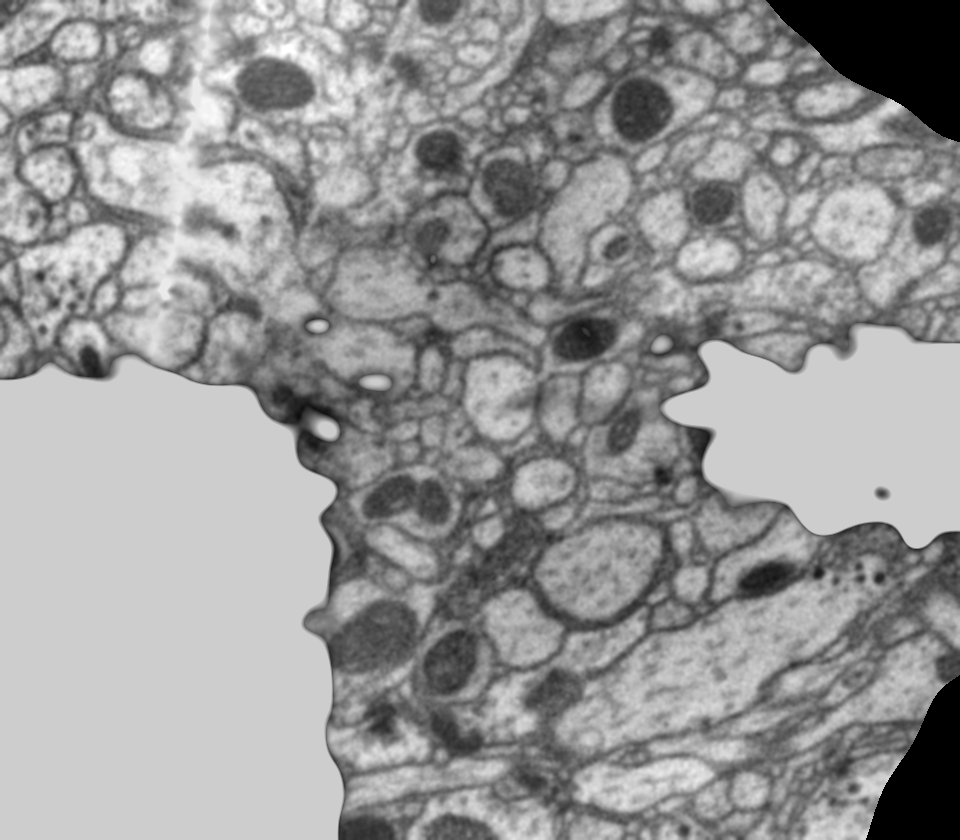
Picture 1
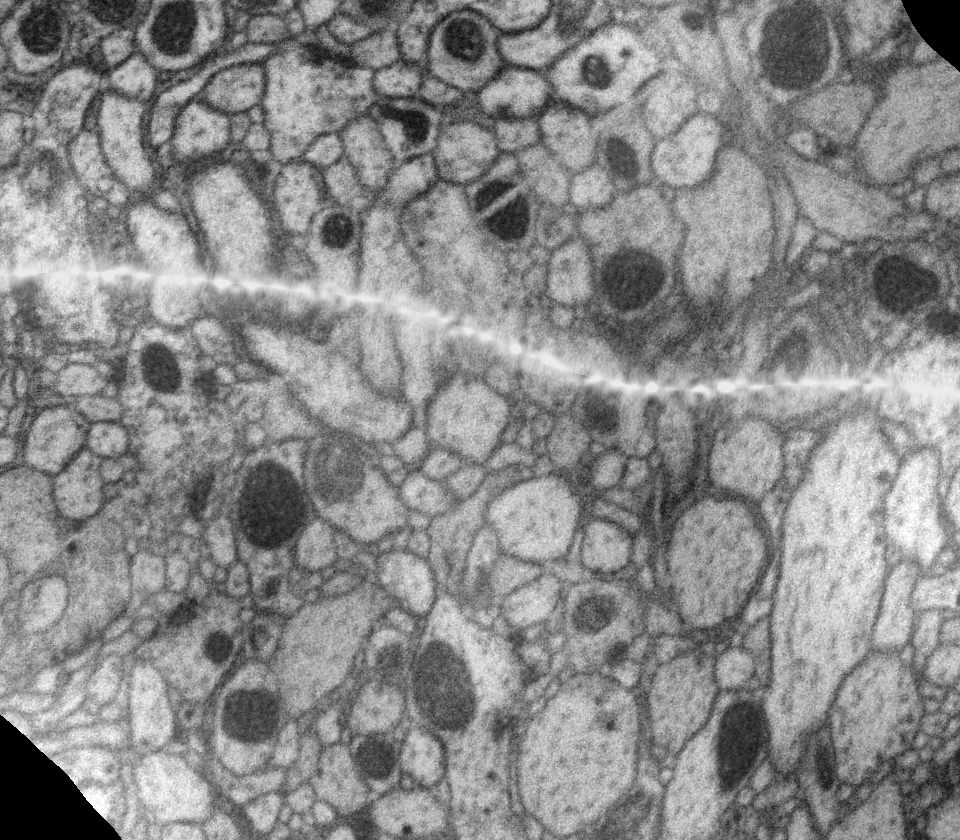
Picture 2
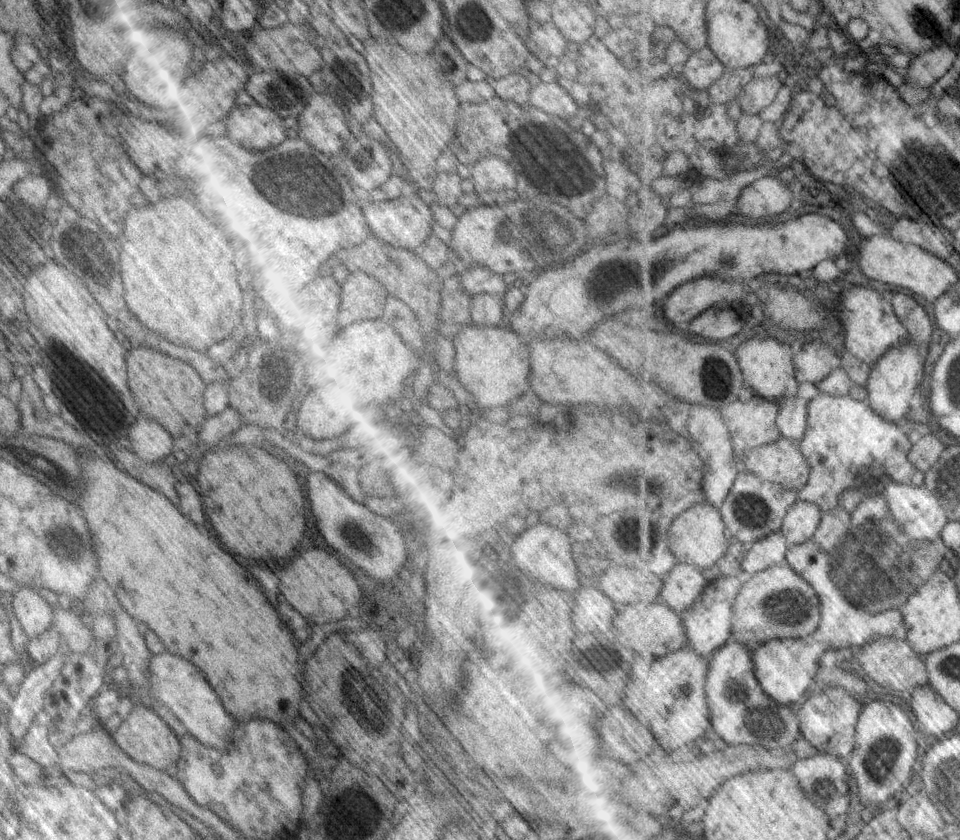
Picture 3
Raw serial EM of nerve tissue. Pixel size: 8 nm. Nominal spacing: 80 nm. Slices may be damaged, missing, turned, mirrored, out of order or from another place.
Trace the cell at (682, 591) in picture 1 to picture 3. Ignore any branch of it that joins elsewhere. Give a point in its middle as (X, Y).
(151, 444)

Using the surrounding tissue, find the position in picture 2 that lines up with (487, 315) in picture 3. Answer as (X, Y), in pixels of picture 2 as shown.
(433, 464)

